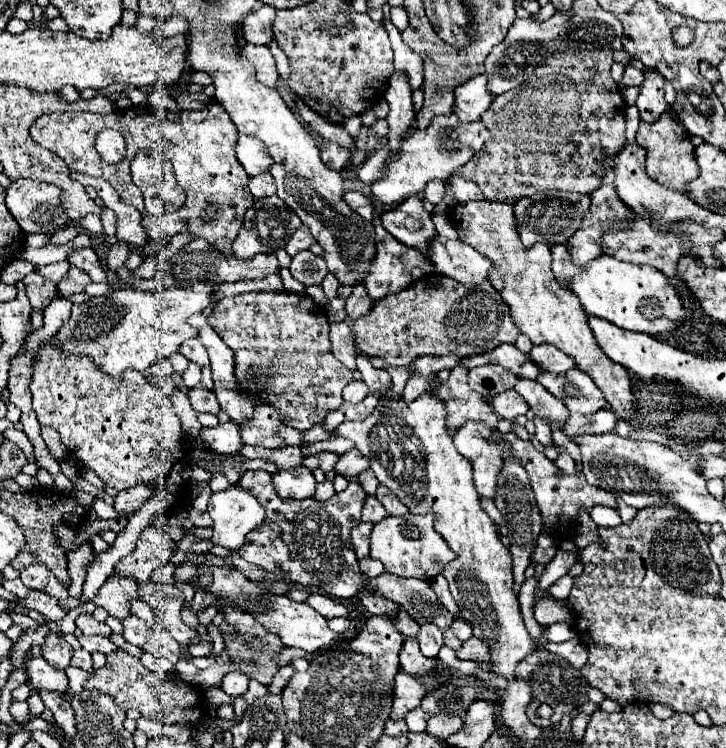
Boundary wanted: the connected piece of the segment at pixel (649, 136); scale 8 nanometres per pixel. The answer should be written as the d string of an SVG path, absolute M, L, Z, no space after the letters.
M664 112L656 122L640 122L636 140L642 148L647 150L646 170L656 178L658 182L664 182L664 186L684 192L686 184L698 176L698 166L694 162L694 144L690 142L690 136L686 128L680 124L680 120L672 112Z

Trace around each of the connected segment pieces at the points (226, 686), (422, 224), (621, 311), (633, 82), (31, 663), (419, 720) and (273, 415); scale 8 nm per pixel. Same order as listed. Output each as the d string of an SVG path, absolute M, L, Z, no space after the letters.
M228 672L220 686L228 696L244 696L248 690L248 676L242 672Z
M418 196L408 198L394 210L382 214L382 226L402 244L416 248L430 262L430 242L436 236L436 228L430 220L430 214L422 208L422 200Z
M554 244L550 250L552 272L556 280L580 298L580 304L588 316L608 320L624 330L646 334L660 334L672 330L684 318L684 306L678 298L678 292L658 270L652 270L650 266L620 262L610 256L600 256L596 262L590 262L584 268L576 266L570 260L570 250L564 244Z
M626 66L626 72L624 72L624 78L622 78L622 84L624 86L638 86L642 80L642 72L634 66Z
M32 658L26 662L28 676L36 688L46 688L46 690L56 690L64 692L68 686L68 678L64 672L54 670L44 658Z
M414 708L412 712L408 712L408 716L406 716L404 720L406 720L410 732L424 732L428 718L430 718L430 716L428 716L422 708Z
M260 406L260 410L256 410L256 414L250 418L248 426L240 426L244 444L264 446L264 448L272 448L272 450L282 448L284 440L278 434L280 424L282 424L282 420L272 406Z

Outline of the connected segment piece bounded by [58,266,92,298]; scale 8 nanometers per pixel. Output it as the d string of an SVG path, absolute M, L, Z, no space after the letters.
M72 266L72 270L68 270L68 274L58 282L58 292L60 296L72 296L78 292L84 292L84 288L90 284L92 280L88 278L88 274L84 274L80 268Z

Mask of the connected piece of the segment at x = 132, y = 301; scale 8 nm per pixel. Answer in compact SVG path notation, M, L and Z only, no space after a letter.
M200 282L188 288L142 292L132 288L114 290L110 296L96 296L90 302L74 304L70 320L58 330L58 342L66 352L88 354L94 362L112 376L128 368L146 370L150 364L170 358L180 350L182 342L194 338L198 330L188 324L188 318L202 314L216 294L216 282Z

